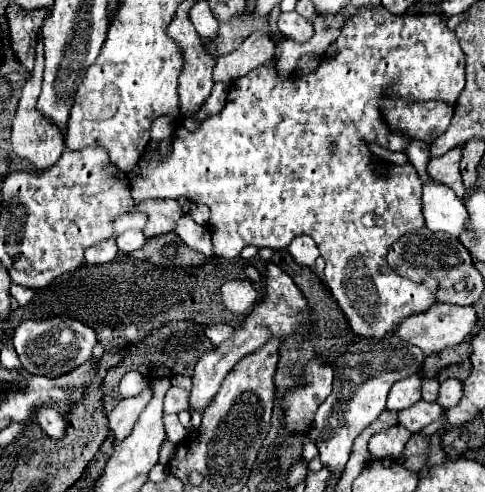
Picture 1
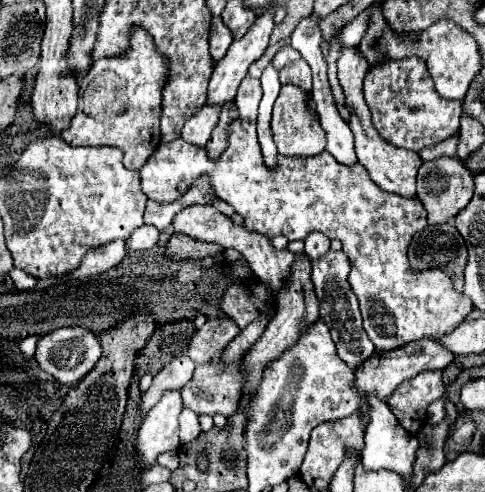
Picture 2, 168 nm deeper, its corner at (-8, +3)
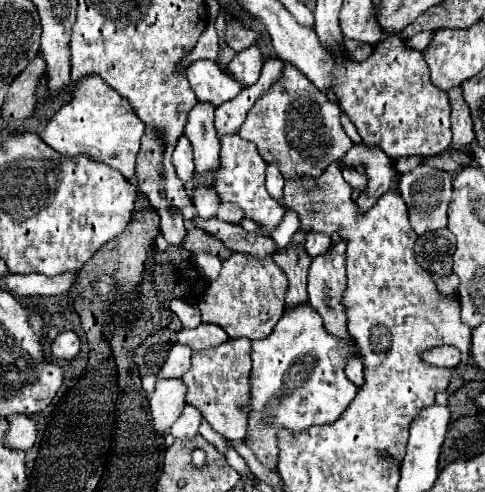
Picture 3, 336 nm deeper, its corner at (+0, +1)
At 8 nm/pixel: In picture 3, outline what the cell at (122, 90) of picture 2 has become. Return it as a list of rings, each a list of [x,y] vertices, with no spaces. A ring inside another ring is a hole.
[[[88,74],[76,82],[74,98],[64,104],[48,121],[42,140],[64,156],[88,156],[96,162],[104,162],[118,170],[124,178],[134,176],[134,162],[140,150],[140,138],[144,134],[144,122],[136,116],[130,102],[120,96],[98,74]]]

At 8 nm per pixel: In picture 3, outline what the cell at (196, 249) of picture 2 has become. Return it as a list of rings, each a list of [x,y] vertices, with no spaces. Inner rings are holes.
[[[192,228],[192,230],[186,232],[182,248],[188,250],[188,252],[192,252],[192,254],[208,252],[208,254],[218,256],[220,260],[224,260],[224,258],[228,258],[232,254],[228,248],[224,248],[224,244],[220,240],[204,234],[204,230],[200,230],[200,228]]]

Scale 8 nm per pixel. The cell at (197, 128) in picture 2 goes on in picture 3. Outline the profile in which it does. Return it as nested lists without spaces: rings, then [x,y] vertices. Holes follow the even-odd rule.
[[[180,136],[180,142],[176,144],[172,164],[176,166],[176,172],[182,182],[186,182],[192,172],[194,172],[194,154],[192,154],[192,144],[186,136]]]

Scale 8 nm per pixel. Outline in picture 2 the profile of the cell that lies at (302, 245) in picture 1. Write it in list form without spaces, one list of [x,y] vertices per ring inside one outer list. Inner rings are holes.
[[[316,232],[316,234],[308,234],[308,238],[304,240],[306,242],[306,250],[304,254],[312,260],[324,256],[328,250],[330,250],[330,240],[328,236],[324,236],[322,232]]]

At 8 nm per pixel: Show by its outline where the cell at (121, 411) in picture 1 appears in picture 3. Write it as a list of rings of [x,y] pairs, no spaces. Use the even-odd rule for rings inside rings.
[[[176,344],[172,346],[164,366],[160,368],[160,378],[182,378],[184,372],[188,372],[190,368],[190,348],[188,346],[182,346],[182,344]]]

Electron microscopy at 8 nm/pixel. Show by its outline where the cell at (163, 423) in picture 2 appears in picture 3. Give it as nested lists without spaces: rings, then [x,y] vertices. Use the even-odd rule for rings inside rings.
[[[170,378],[156,382],[156,390],[150,398],[150,416],[152,416],[152,428],[158,434],[168,432],[170,426],[182,414],[182,408],[186,406],[184,394],[186,390],[182,380]]]

